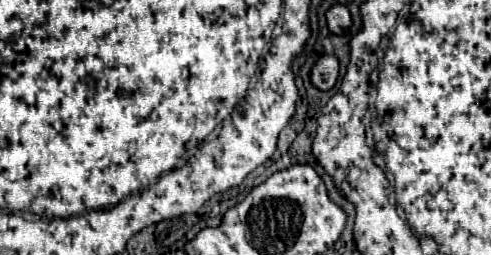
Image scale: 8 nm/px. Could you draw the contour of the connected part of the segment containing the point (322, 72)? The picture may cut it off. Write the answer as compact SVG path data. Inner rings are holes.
M329 54L319 58L319 62L313 66L311 82L319 90L331 90L335 86L337 78L339 78L339 60L335 56L329 56Z

